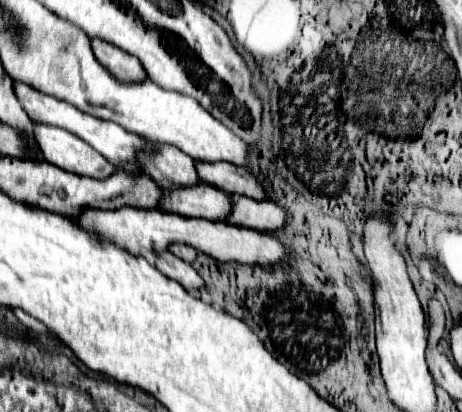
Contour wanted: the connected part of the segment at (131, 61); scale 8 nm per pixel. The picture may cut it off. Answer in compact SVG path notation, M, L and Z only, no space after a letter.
M93 38L91 42L93 54L95 58L107 66L107 70L113 70L113 74L117 74L117 78L125 78L125 82L137 82L137 78L145 78L145 70L141 66L141 62L127 54L125 50L117 48L111 42L105 42L101 38Z

